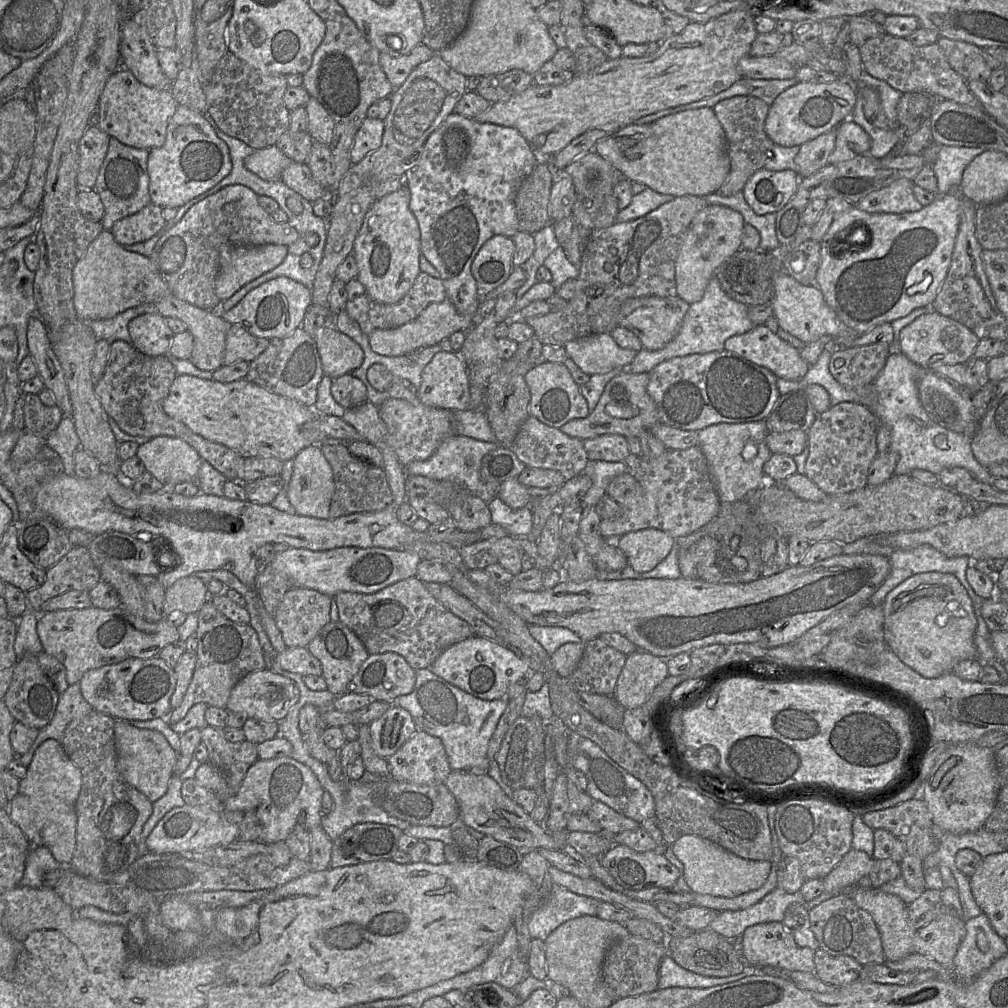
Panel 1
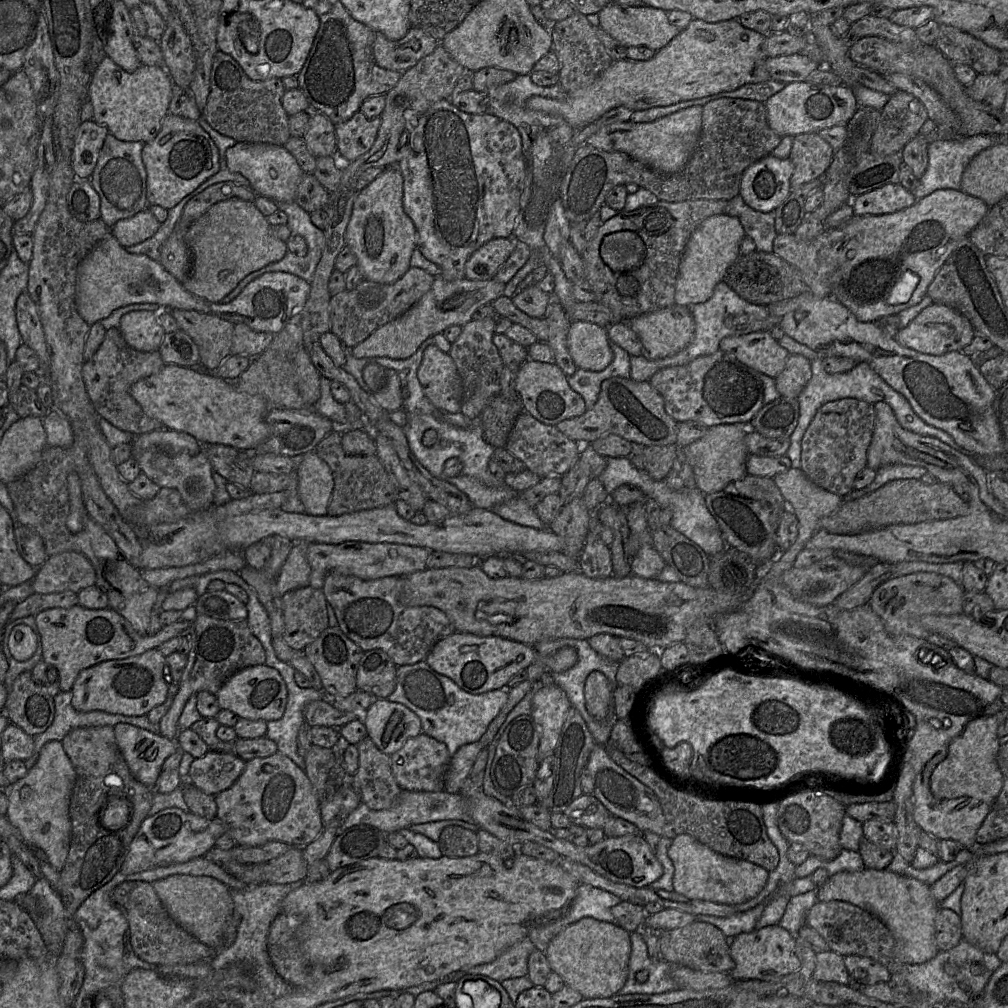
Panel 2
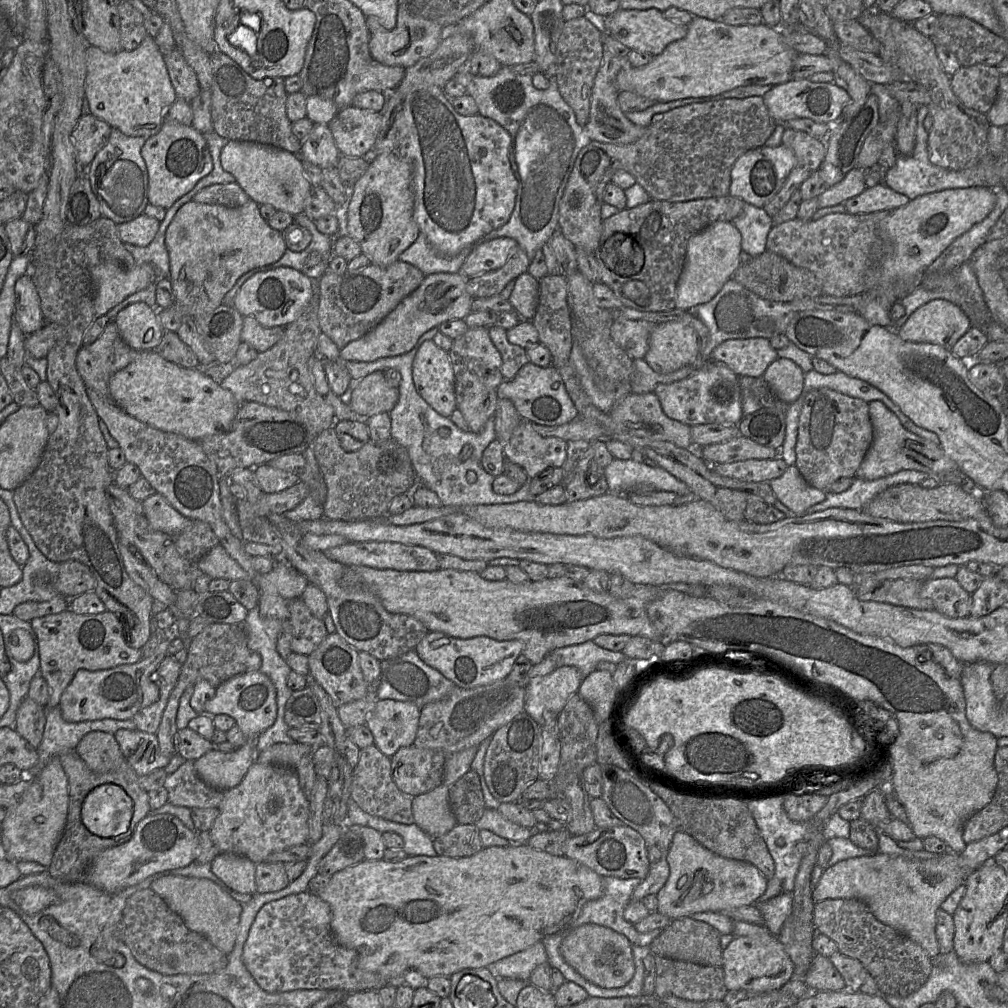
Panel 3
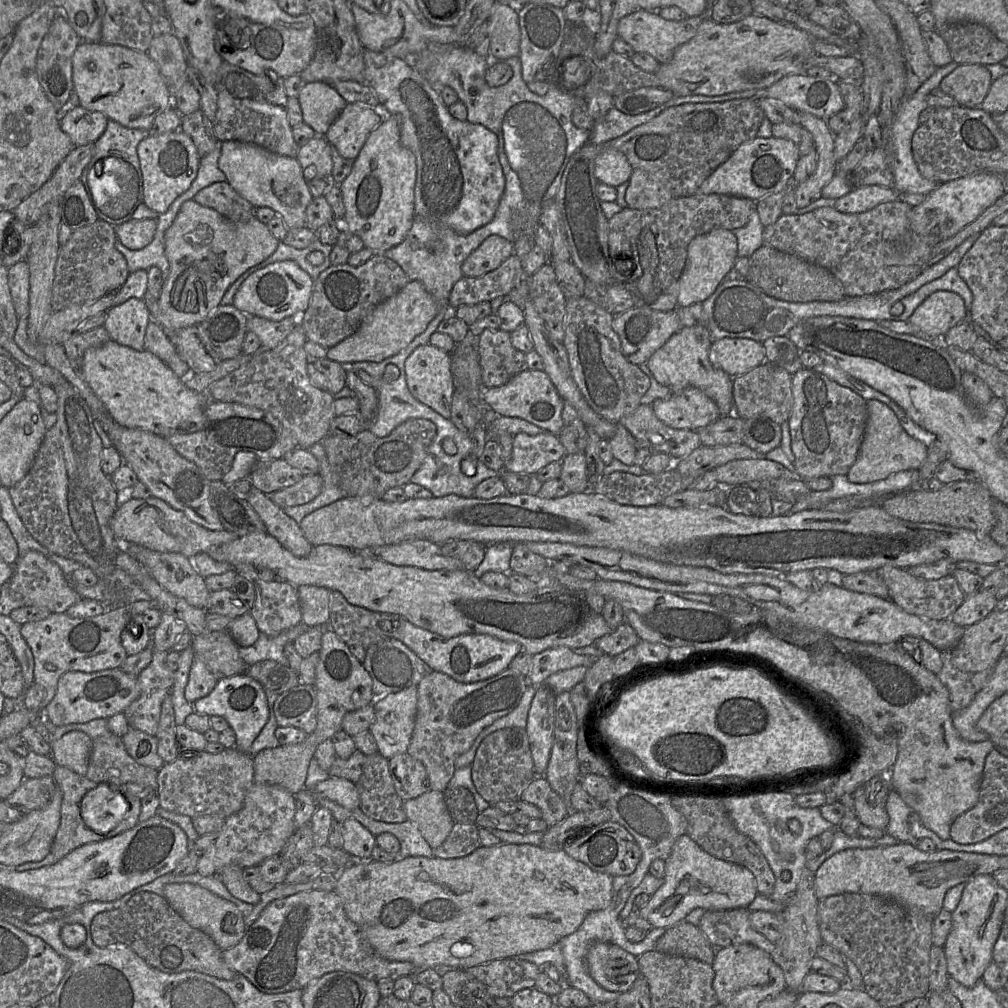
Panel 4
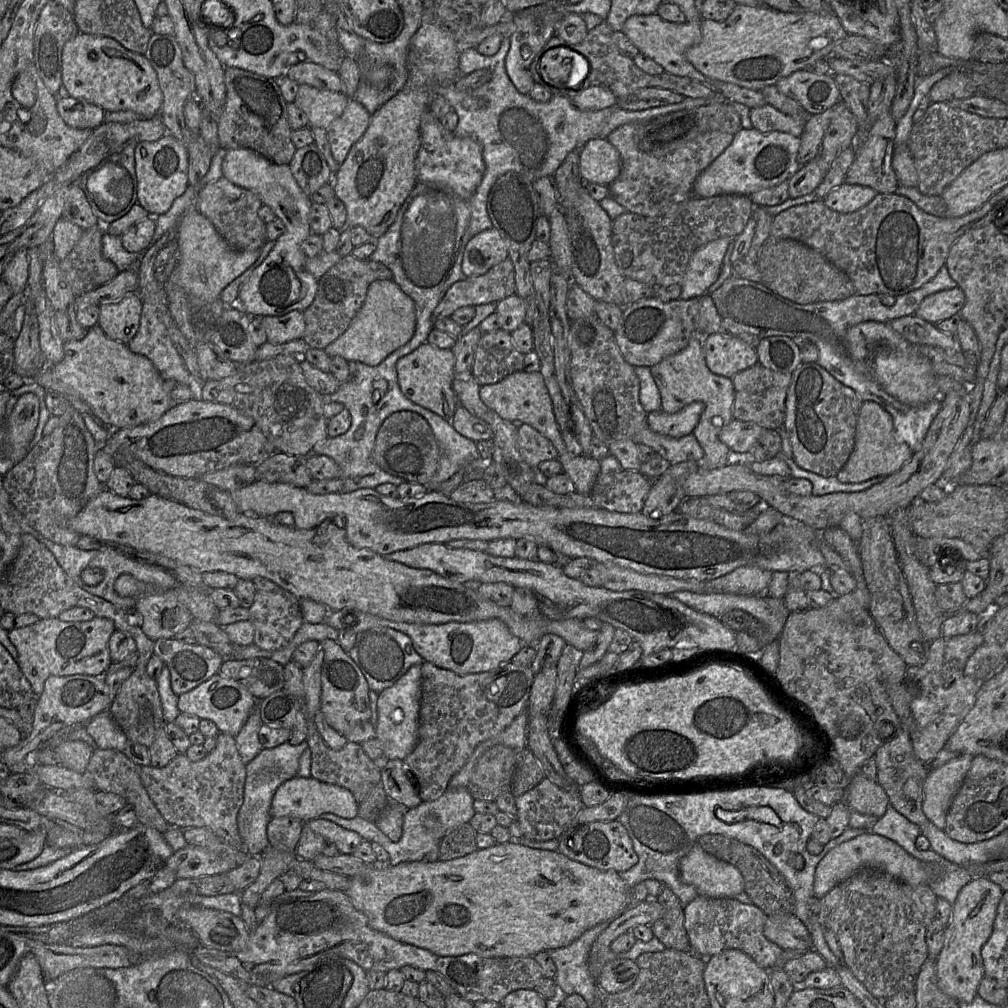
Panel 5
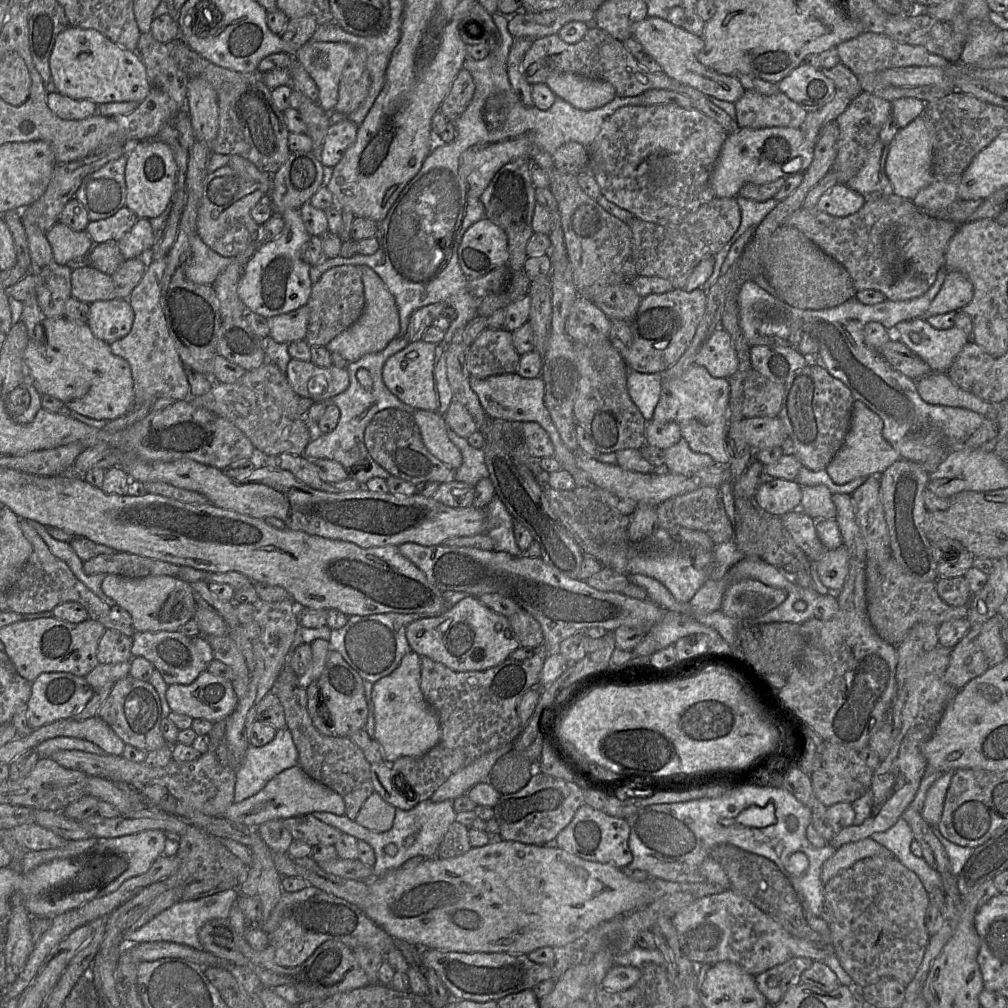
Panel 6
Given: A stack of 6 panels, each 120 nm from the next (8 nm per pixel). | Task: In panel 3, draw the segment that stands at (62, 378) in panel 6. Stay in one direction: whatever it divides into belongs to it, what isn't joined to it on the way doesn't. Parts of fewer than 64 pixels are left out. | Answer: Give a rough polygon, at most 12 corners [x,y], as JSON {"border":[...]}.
{"border":[[139,351],[109,381],[129,416],[190,440],[240,402],[196,368]]}

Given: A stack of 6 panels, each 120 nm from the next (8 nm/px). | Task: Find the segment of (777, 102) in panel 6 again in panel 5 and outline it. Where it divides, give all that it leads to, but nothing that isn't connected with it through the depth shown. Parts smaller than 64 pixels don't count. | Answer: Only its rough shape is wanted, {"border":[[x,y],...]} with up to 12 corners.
{"border":[[770,104],[750,108],[752,127],[801,137],[806,122]]}

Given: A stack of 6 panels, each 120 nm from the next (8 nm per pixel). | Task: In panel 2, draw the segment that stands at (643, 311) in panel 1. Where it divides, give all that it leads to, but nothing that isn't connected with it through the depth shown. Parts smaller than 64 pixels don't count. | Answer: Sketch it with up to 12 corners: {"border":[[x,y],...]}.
{"border":[[671,307],[628,320],[655,360],[693,339],[690,307]]}

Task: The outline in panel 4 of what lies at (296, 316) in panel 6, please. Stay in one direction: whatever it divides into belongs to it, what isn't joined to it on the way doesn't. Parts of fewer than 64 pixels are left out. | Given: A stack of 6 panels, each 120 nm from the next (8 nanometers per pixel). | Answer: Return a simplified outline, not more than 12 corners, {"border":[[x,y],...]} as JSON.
{"border":[[248,316],[263,350],[280,344],[295,328],[293,316],[271,321]]}

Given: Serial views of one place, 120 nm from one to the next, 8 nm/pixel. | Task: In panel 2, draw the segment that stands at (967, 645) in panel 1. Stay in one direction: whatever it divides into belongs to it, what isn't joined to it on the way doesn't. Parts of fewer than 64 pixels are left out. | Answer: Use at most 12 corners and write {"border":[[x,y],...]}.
{"border":[[917,572],[884,581],[867,605],[890,635],[927,638],[919,618],[963,614],[961,584]]}

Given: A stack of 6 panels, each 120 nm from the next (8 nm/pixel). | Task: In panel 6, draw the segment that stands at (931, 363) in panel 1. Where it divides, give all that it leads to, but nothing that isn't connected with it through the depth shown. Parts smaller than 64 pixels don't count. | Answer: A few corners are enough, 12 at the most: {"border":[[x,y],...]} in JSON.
{"border":[[948,271],[926,316],[958,312],[973,298],[961,272]]}

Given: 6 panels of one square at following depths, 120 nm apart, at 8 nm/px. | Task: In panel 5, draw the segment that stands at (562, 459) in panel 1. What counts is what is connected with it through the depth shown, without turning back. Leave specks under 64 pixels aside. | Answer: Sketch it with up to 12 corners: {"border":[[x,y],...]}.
{"border":[[529,424],[518,426],[518,451],[530,467],[558,459],[552,442]]}

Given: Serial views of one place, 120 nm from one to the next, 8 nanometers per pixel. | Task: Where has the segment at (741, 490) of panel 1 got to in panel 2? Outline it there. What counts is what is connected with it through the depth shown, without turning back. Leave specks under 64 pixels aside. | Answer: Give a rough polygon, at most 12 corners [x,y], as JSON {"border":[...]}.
{"border":[[748,424],[710,427],[684,449],[706,495],[747,476]]}

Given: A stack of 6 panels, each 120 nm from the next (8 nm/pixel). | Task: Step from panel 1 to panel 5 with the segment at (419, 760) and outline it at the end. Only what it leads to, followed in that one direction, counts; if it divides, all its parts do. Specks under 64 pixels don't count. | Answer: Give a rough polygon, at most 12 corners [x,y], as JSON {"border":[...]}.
{"border":[[403,760],[373,762],[391,802],[408,809],[422,802]]}

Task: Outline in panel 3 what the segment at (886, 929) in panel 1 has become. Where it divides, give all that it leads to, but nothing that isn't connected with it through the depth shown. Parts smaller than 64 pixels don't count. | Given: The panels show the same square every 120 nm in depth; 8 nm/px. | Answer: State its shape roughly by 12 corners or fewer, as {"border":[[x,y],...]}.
{"border":[[954,852],[873,853],[824,869],[812,898],[861,900],[940,954],[937,911],[969,874]]}

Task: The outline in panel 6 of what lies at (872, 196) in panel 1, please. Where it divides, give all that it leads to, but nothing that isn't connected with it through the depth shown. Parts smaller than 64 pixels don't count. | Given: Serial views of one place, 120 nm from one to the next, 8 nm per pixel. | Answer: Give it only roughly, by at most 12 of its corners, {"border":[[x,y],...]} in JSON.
{"border":[[836,184],[816,208],[835,217],[857,213],[865,198]]}

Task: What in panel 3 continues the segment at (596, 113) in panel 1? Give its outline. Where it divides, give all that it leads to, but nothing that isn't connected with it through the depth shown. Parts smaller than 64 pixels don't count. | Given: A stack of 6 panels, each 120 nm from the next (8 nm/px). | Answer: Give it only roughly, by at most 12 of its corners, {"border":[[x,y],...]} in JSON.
{"border":[[693,17],[619,91],[654,103],[790,81],[783,31]]}

